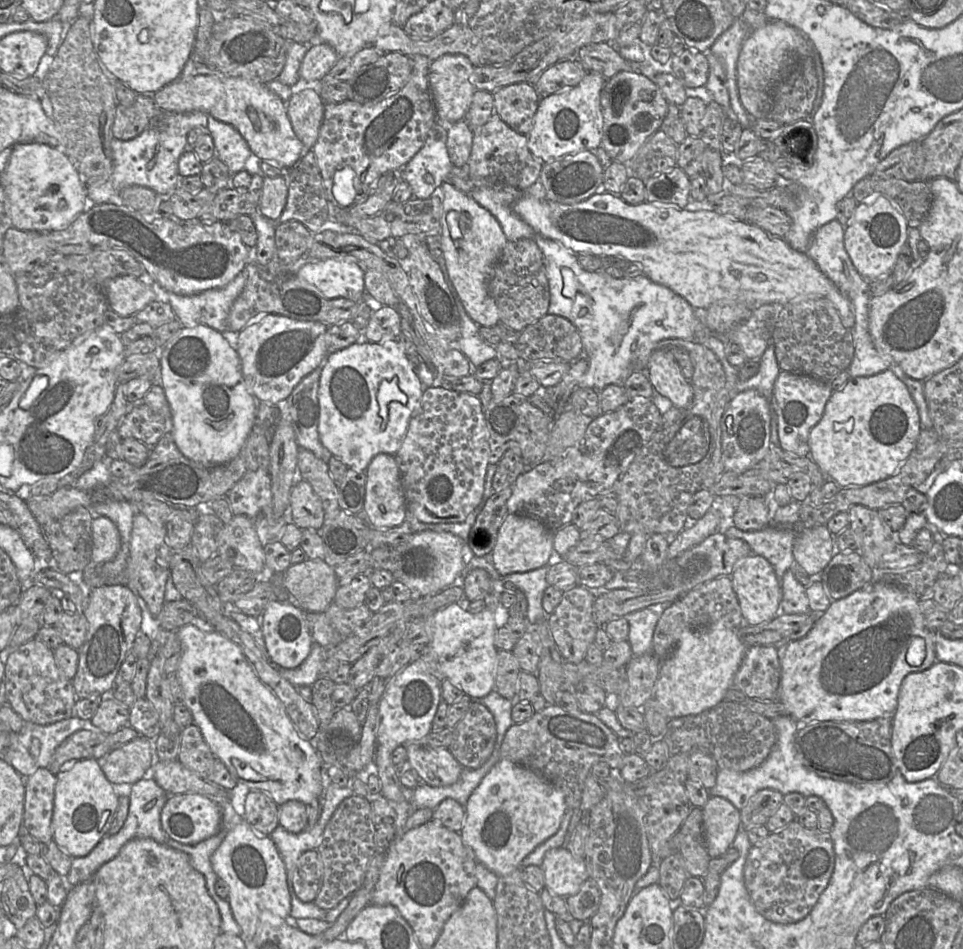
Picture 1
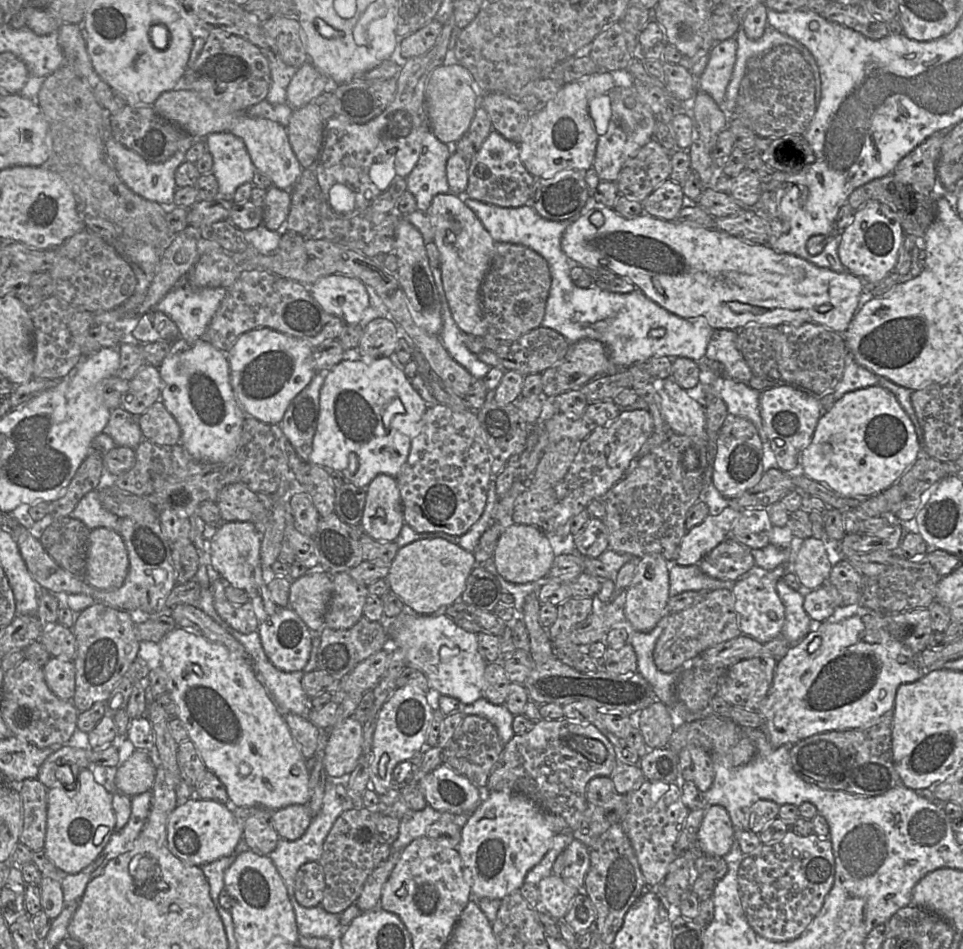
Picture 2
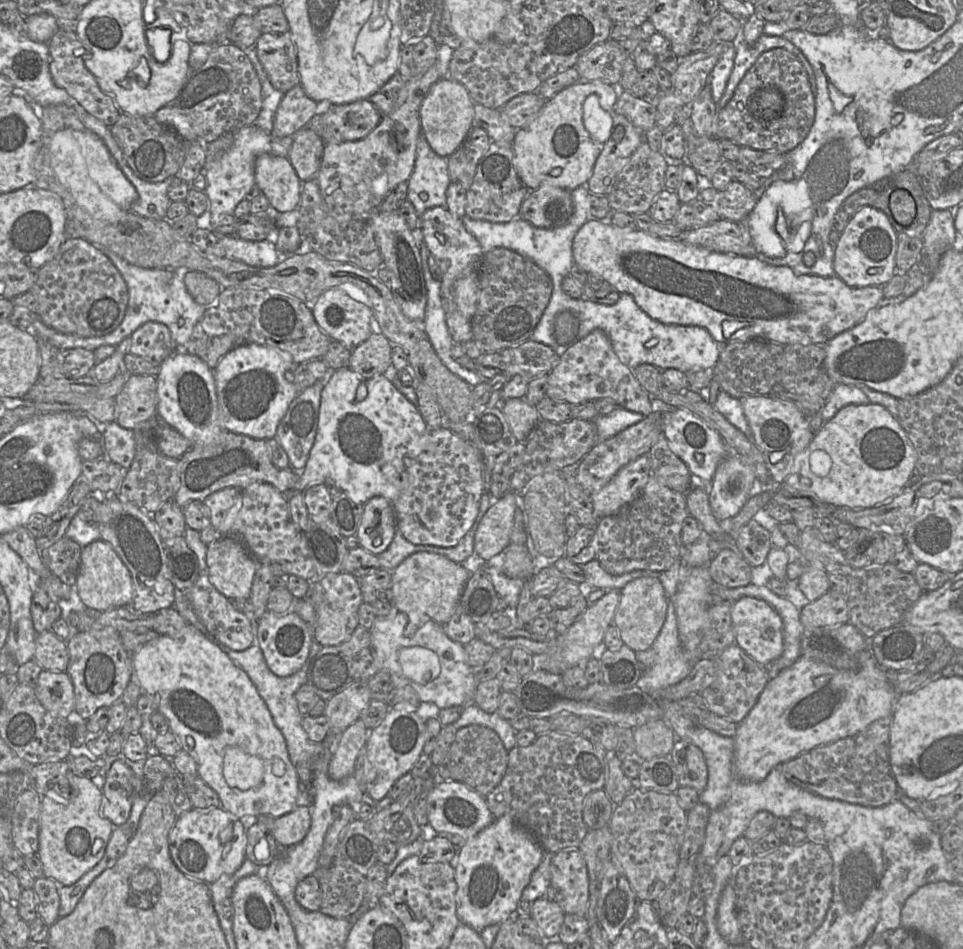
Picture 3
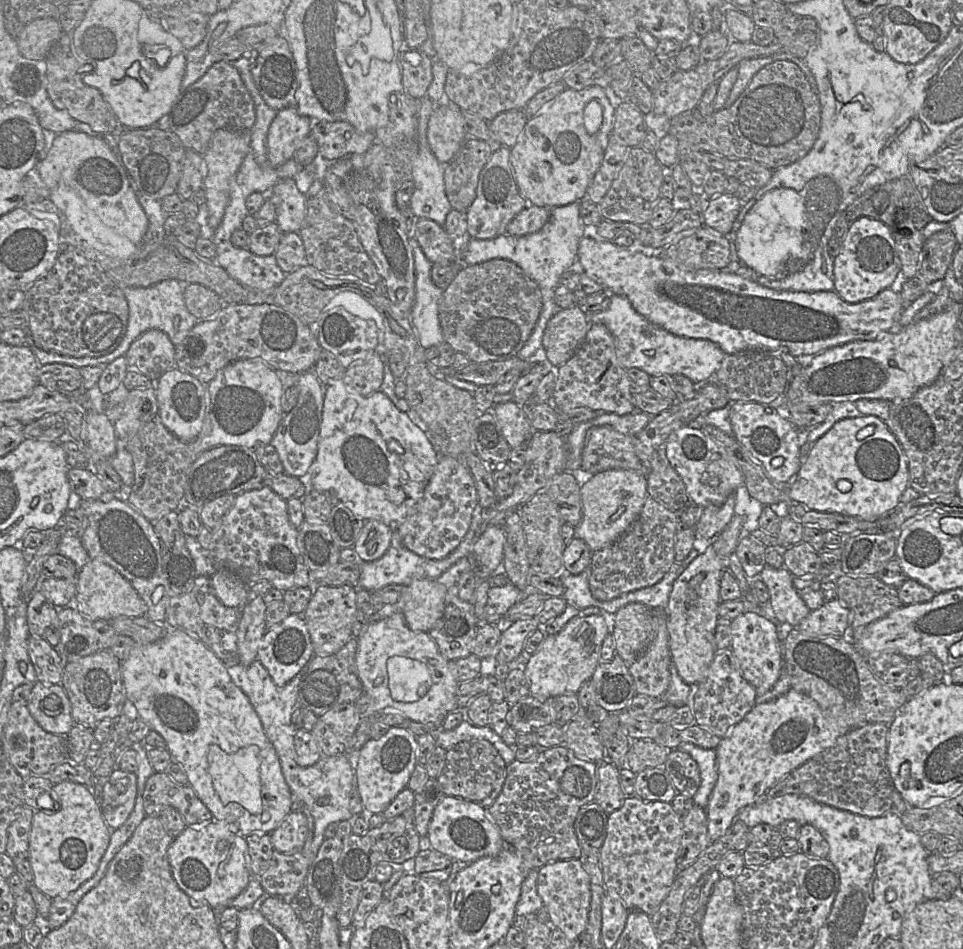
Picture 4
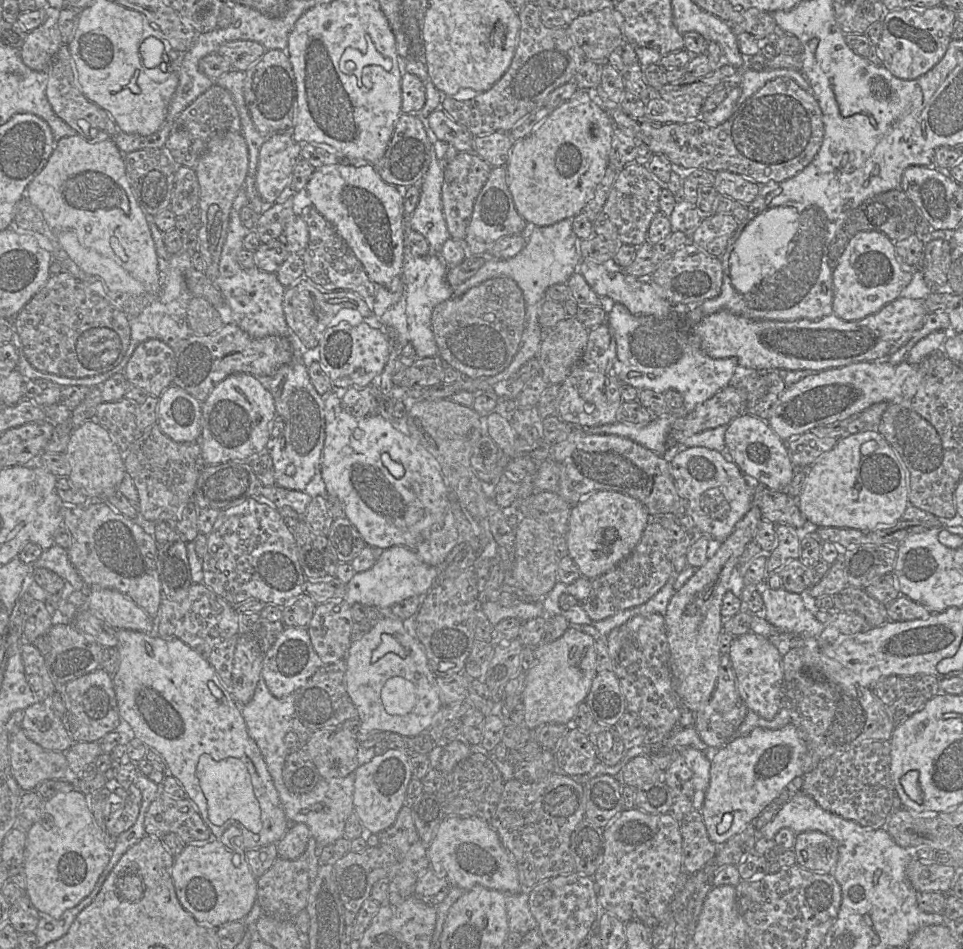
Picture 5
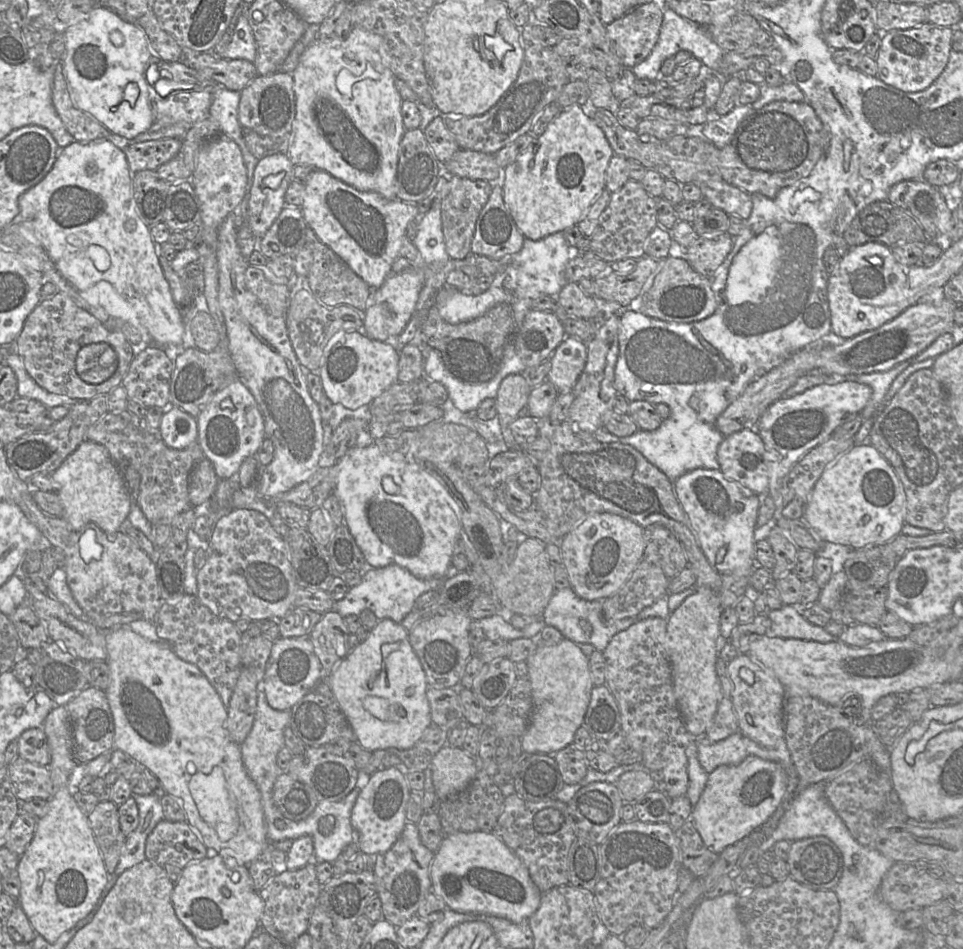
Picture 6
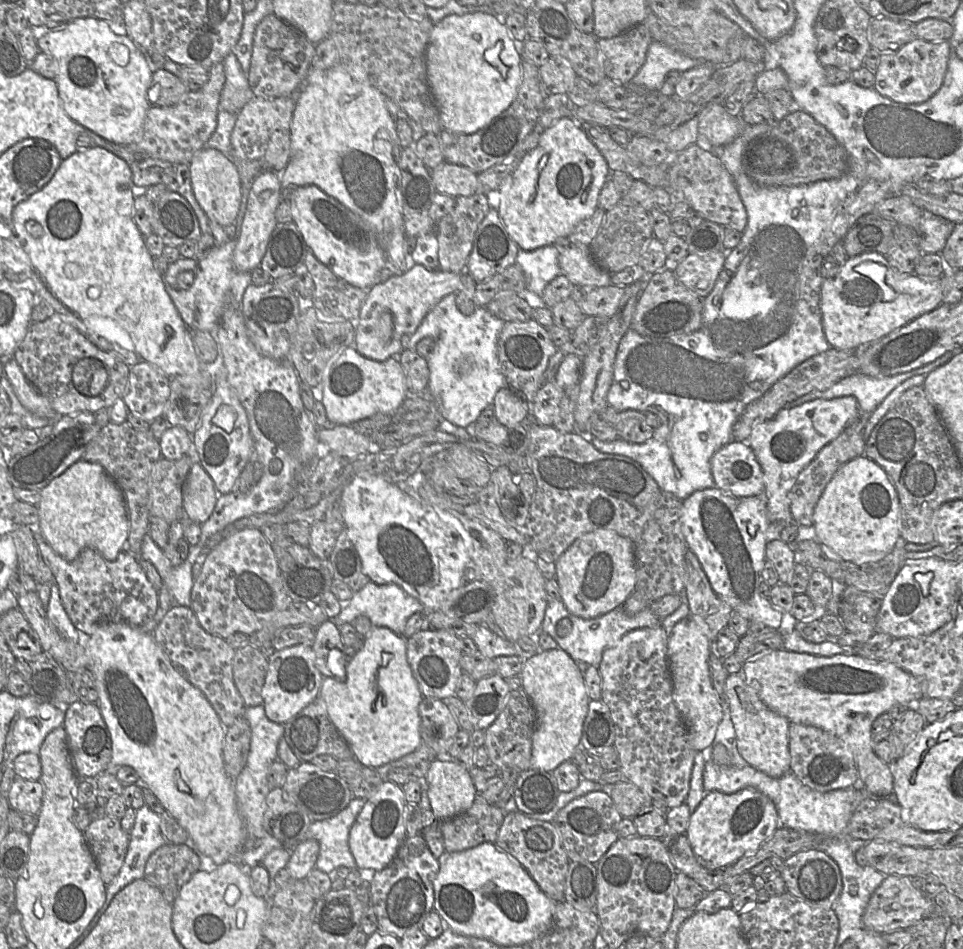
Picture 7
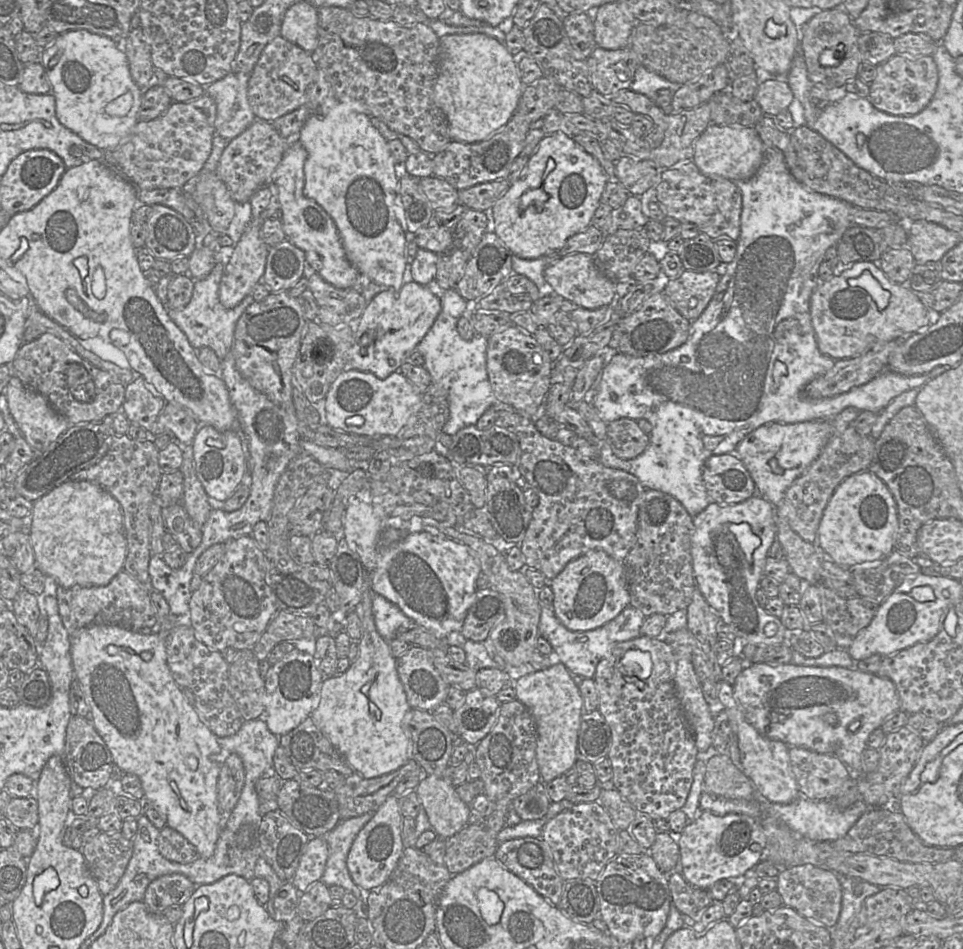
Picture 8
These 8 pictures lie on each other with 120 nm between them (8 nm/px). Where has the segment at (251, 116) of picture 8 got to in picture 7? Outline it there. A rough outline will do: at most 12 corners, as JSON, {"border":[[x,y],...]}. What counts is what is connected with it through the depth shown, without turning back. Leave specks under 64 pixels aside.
{"border":[[234,52],[223,61],[219,108],[238,114],[254,97]]}

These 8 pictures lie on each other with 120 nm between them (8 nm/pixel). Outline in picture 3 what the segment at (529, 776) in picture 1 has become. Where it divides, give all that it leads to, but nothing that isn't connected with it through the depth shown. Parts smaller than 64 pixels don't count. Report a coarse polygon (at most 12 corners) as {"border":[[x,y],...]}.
{"border":[[502,816],[462,844],[460,923],[481,932],[517,910],[544,856]]}

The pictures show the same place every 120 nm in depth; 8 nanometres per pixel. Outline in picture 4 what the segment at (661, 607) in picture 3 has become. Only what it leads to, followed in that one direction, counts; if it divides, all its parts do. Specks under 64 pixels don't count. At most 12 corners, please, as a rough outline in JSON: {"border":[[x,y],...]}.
{"border":[[633,602],[615,613],[615,651],[626,663],[654,638],[653,610]]}

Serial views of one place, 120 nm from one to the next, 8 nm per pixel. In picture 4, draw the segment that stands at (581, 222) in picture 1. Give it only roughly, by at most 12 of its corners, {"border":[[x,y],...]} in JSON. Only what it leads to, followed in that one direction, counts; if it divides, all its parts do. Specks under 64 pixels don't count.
{"border":[[584,235],[580,269],[725,354],[797,358],[903,328],[891,287],[851,304]]}

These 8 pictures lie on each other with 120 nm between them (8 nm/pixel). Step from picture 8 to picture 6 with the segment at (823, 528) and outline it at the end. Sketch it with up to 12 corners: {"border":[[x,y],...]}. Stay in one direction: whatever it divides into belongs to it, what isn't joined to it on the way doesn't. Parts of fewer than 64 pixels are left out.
{"border":[[870,443],[825,468],[803,518],[854,550],[902,533],[906,495]]}

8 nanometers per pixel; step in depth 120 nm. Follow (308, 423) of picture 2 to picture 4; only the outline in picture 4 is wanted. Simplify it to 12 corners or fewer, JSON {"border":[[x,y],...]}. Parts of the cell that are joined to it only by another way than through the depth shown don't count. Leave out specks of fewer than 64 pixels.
{"border":[[312,370],[279,373],[296,405],[270,444],[300,478],[317,455],[324,384]]}

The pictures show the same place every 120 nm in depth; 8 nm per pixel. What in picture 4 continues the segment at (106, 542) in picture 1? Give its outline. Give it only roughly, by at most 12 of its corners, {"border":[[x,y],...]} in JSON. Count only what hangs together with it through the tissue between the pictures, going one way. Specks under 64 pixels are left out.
{"border":[[111,566],[78,572],[76,609],[91,621],[139,618],[146,604]]}

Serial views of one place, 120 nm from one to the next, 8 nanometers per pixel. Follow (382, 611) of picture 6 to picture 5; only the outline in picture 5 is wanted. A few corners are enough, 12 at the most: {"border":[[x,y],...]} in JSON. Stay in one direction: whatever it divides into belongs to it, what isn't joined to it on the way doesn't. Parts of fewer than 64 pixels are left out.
{"border":[[404,546],[355,572],[344,599],[389,611],[426,595],[460,551],[439,565]]}

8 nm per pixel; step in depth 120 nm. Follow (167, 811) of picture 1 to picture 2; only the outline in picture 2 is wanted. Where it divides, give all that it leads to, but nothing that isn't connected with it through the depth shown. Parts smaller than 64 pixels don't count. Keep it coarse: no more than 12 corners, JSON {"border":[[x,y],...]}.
{"border":[[192,797],[168,818],[168,848],[202,866],[233,853],[244,822]]}

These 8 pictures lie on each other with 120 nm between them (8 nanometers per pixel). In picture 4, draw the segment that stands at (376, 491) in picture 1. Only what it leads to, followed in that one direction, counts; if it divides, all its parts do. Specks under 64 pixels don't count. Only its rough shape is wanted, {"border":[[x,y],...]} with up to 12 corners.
{"border":[[366,520],[354,549],[362,562],[384,555],[392,528]]}

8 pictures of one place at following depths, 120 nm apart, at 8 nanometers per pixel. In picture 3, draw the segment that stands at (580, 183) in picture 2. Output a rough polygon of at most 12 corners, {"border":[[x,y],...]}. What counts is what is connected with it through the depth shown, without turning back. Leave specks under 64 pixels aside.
{"border":[[543,184],[518,217],[556,228],[573,214],[571,191]]}

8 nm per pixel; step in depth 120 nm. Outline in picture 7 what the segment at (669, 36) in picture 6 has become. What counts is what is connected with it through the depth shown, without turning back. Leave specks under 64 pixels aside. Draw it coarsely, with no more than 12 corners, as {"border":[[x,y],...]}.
{"border":[[652,41],[645,62],[631,82],[659,91],[669,72],[702,64]]}

